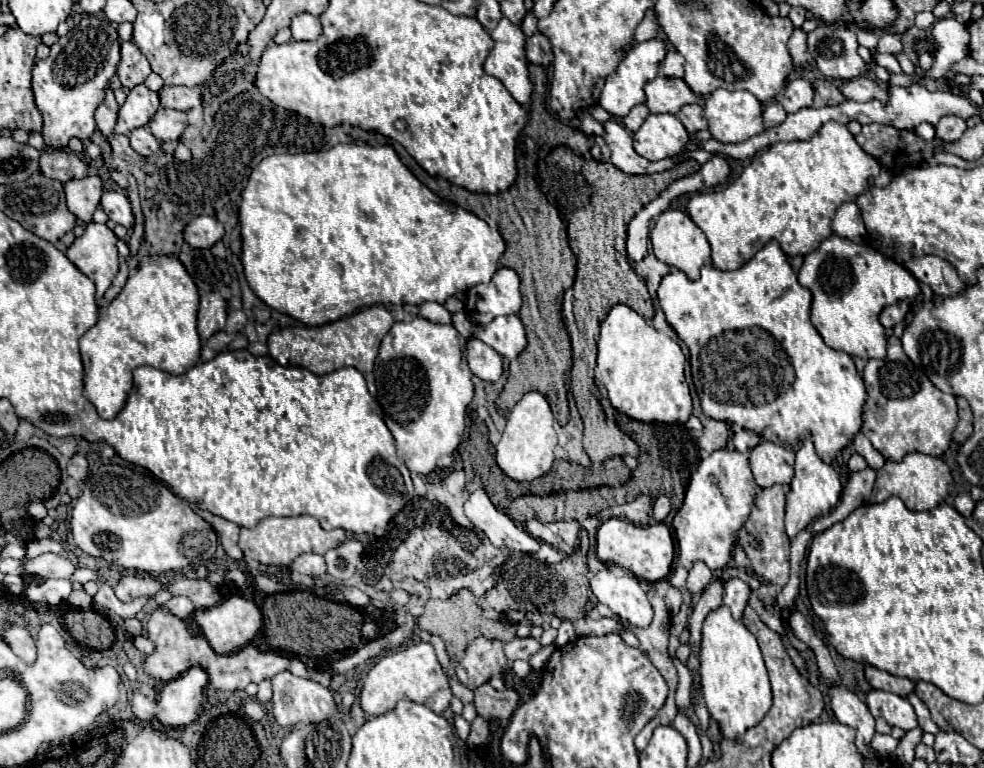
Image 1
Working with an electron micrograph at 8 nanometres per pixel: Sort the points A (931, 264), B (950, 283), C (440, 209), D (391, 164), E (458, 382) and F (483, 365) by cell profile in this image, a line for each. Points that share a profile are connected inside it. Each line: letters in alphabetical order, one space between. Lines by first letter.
A B
C D
E
F

